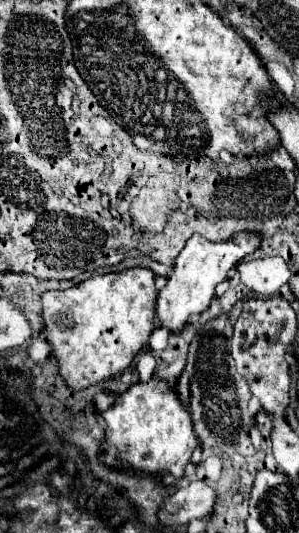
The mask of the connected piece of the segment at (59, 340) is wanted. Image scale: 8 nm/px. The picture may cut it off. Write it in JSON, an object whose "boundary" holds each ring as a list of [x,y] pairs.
{"boundary":[[[140,267],[96,275],[66,291],[46,291],[42,295],[42,331],[66,385],[72,391],[82,391],[128,369],[156,327],[154,305],[154,273]]]}

